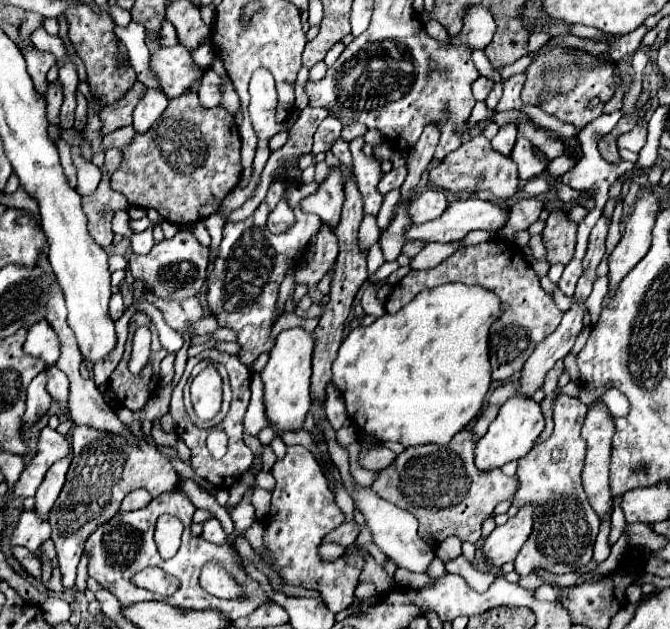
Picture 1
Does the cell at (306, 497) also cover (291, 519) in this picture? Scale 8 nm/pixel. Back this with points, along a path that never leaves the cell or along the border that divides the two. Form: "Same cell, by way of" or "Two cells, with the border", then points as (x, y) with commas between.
Same cell, by way of (302, 509)

